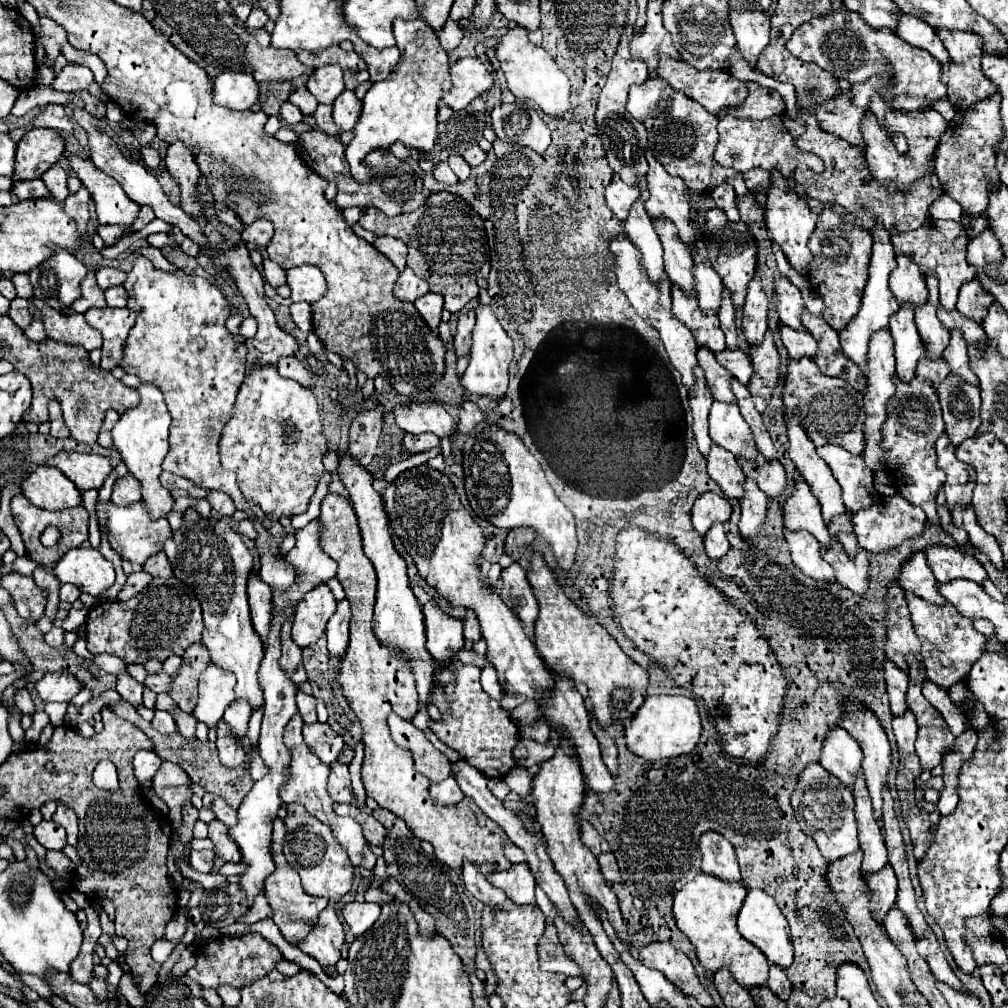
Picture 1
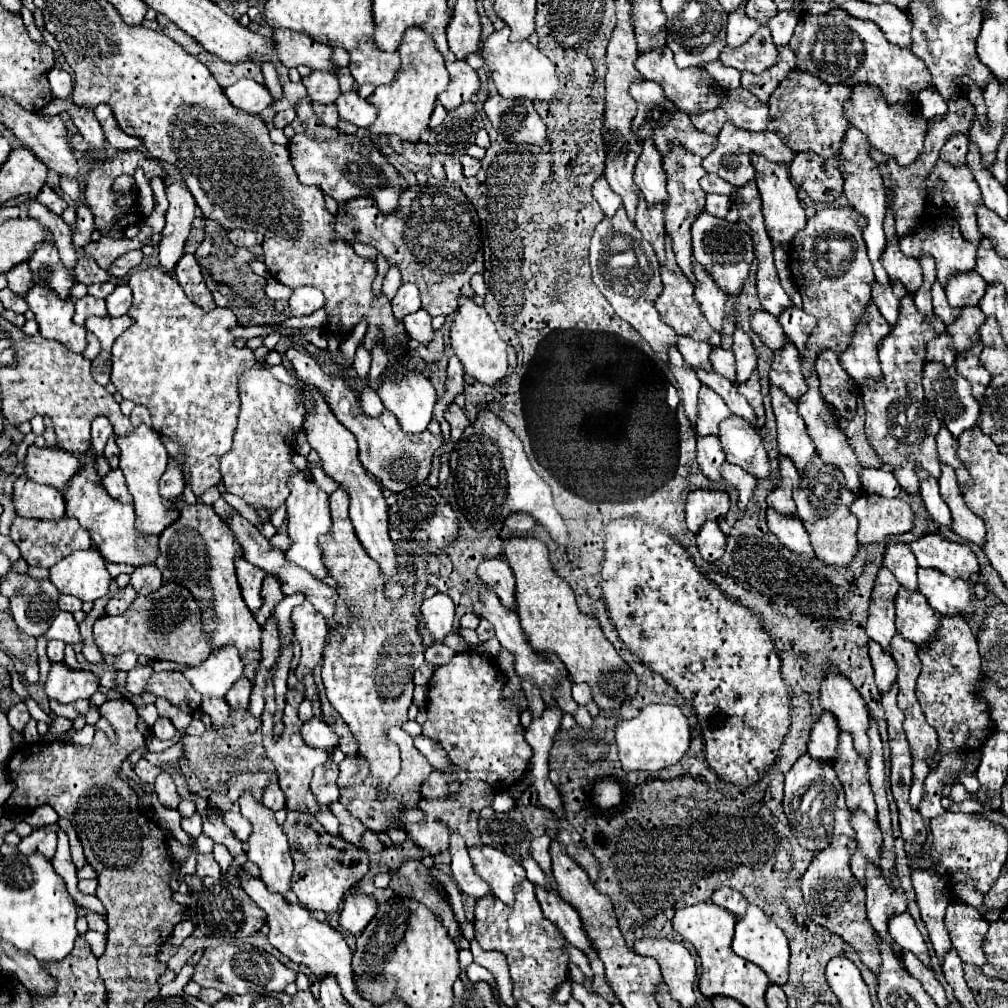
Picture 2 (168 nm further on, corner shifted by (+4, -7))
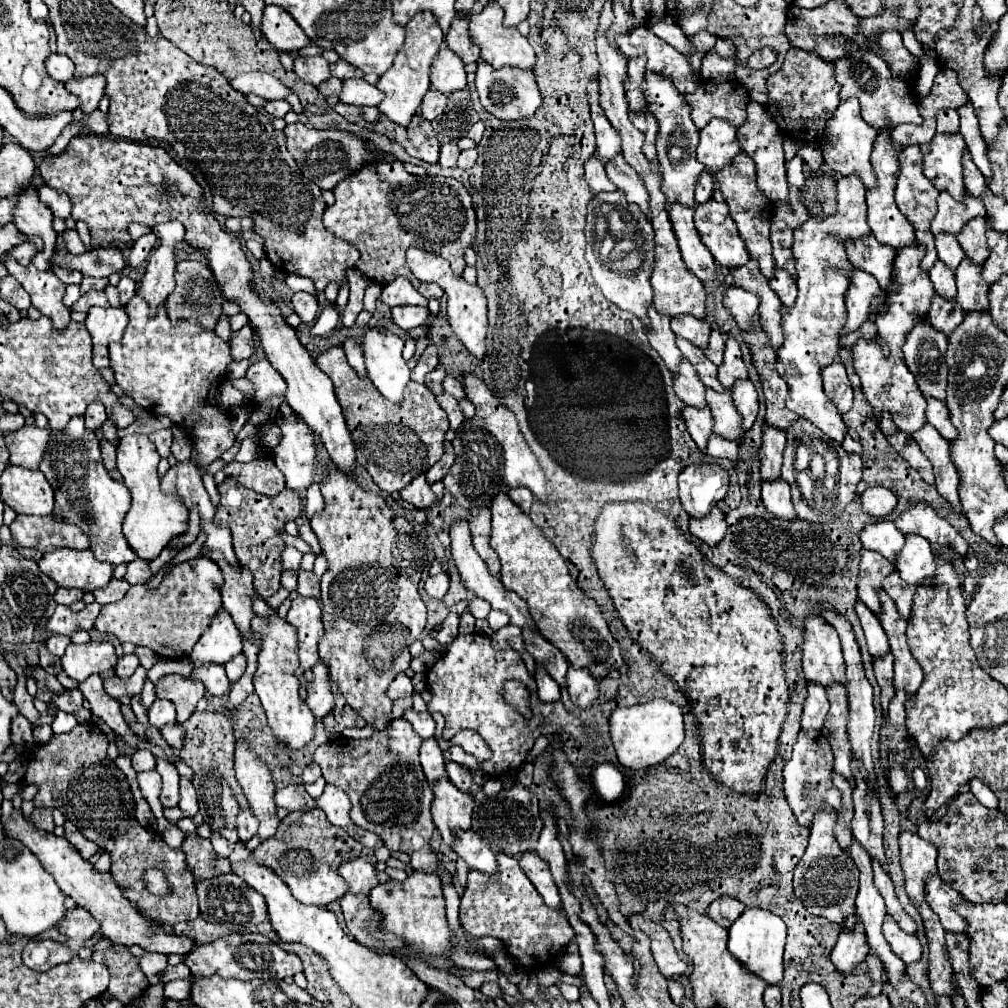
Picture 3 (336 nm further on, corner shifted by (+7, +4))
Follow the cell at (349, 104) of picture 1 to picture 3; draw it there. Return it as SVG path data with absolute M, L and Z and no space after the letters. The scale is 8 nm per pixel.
M345 79L339 101L357 107L369 107L379 105L383 101L383 93L377 91L375 85L369 85L365 79Z

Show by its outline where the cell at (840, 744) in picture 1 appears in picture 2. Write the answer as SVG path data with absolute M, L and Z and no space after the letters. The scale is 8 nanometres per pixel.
M822 712L816 724L812 726L808 738L808 754L822 760L834 760L834 752L838 746L838 728L832 712Z

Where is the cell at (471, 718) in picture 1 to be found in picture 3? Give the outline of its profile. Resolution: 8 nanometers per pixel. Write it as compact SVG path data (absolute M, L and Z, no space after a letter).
M471 633L459 635L453 639L443 657L439 657L433 667L427 671L427 689L431 693L431 701L427 705L429 713L441 713L445 717L443 739L451 739L461 729L477 731L491 749L491 761L483 763L477 757L469 755L461 747L451 747L447 751L449 759L463 765L469 771L485 771L491 777L503 777L521 767L527 753L531 751L535 737L529 731L527 719L511 707L503 697L503 685L509 681L521 681L523 685L531 685L529 673L525 669L523 659L517 651L505 649L495 651L487 635Z

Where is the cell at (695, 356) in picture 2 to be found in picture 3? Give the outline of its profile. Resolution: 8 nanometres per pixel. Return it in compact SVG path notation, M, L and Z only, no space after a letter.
M677 315L677 317L671 319L671 329L677 337L687 339L701 349L707 347L709 333L711 333L711 327L709 327L707 321L697 321L691 315Z

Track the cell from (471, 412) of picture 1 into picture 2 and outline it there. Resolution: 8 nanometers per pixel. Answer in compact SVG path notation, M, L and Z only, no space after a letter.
M448 404L448 408L444 410L444 418L448 420L448 424L450 424L450 428L452 428L450 440L456 442L456 440L462 436L462 430L464 430L470 422L468 422L466 414L464 414L456 404Z

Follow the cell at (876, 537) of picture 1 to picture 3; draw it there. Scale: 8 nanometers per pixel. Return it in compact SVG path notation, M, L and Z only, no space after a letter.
M867 487L861 495L861 505L863 505L863 511L871 517L887 517L895 507L897 507L897 497L891 489L887 487Z

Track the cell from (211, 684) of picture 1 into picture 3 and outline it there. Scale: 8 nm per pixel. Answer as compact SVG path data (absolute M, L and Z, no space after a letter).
M221 611L217 613L217 617L213 617L211 629L207 629L205 635L201 635L197 645L189 653L189 659L193 663L193 669L211 663L225 665L241 651L243 651L241 635L237 633L233 619L229 617L229 613Z

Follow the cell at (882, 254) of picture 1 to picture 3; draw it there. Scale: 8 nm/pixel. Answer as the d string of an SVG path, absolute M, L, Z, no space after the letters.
M857 99L841 101L837 107L837 113L833 113L833 117L827 121L825 137L821 139L821 149L823 149L823 157L825 157L827 167L841 177L857 173L857 177L861 179L865 189L875 189L877 177L875 177L875 171L873 171L871 161L869 161L875 139L877 139L877 131L873 131L871 125L867 125L863 121L859 101Z

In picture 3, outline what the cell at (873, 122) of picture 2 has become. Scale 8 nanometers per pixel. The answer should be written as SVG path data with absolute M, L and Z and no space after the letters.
M855 49L845 61L835 61L835 79L841 83L839 99L857 97L861 103L863 119L877 131L893 129L903 123L921 125L921 115L915 97L909 93L905 81L897 81L889 73L889 65L881 61L875 53L865 53L865 49Z

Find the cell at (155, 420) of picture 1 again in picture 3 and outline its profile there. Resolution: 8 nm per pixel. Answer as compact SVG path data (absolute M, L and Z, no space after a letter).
M133 433L119 439L117 469L123 475L123 483L129 487L133 497L131 509L127 511L123 521L123 535L127 543L135 549L137 557L145 561L155 559L161 553L161 549L169 543L169 537L185 533L189 519L189 511L185 509L185 505L181 505L181 501L161 493L157 463L159 463L159 453L147 435Z

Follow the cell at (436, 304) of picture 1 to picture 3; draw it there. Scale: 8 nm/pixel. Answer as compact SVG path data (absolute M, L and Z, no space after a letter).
M419 305L393 307L391 315L393 315L393 321L403 331L411 331L411 329L415 329L419 325L427 325L429 323L429 309L427 307L419 307Z

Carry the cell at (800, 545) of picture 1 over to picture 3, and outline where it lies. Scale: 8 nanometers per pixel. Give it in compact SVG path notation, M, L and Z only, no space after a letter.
M783 479L777 481L763 481L763 489L761 489L761 499L763 505L769 513L773 513L779 519L785 521L795 521L797 513L793 509L793 501L791 501L791 491L789 491L789 483Z

